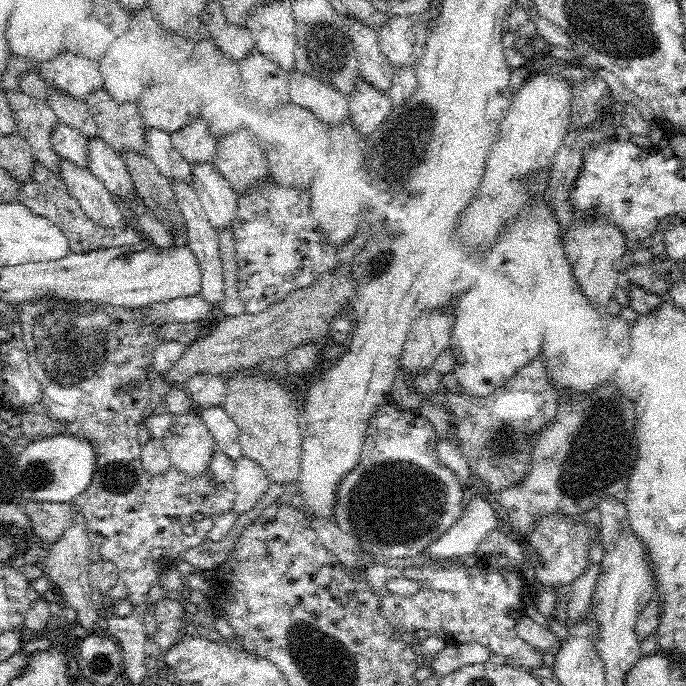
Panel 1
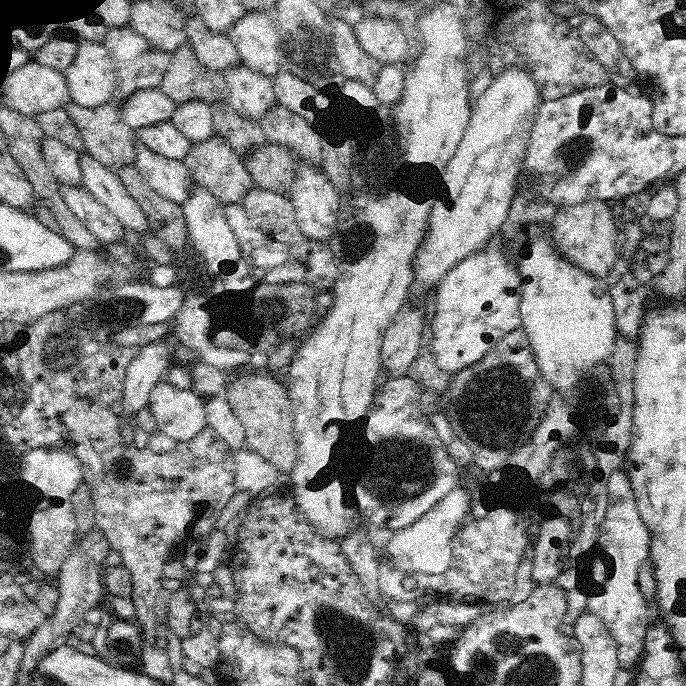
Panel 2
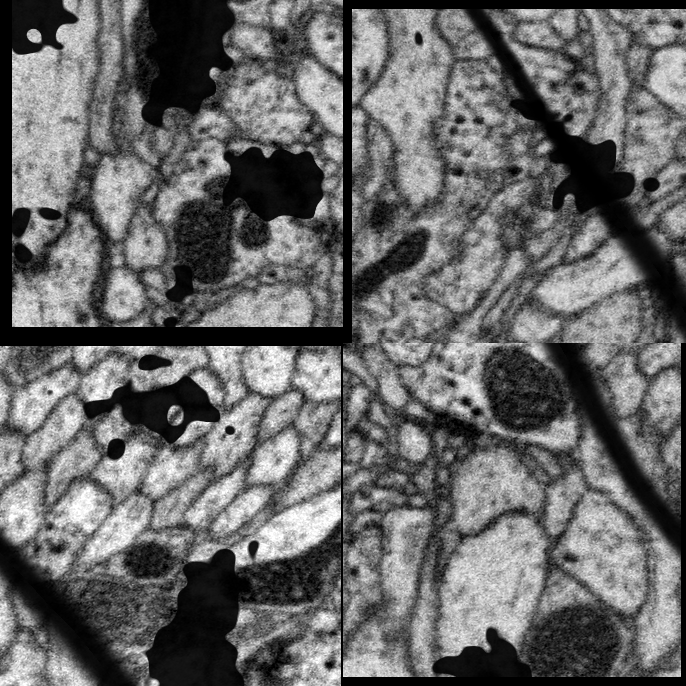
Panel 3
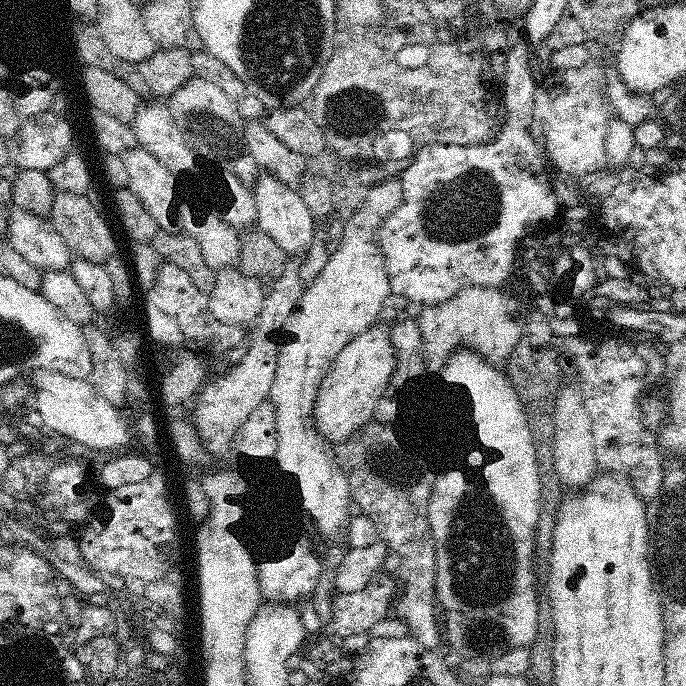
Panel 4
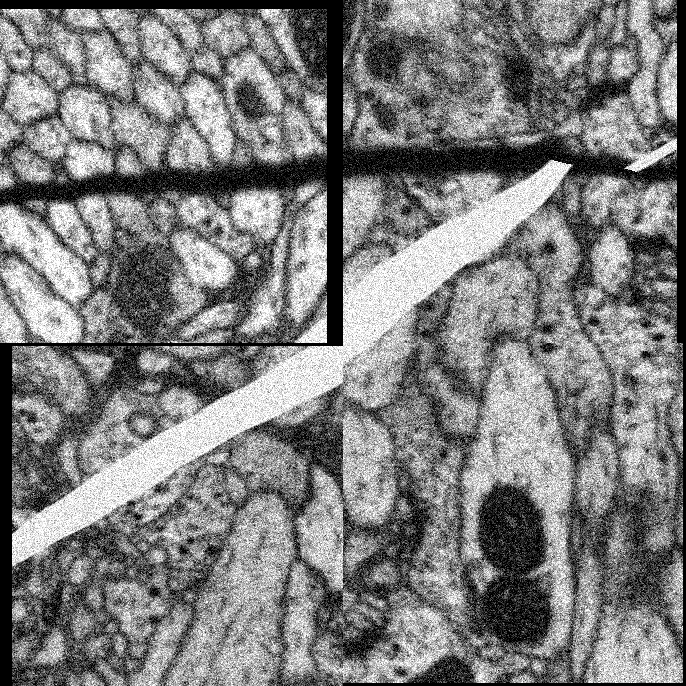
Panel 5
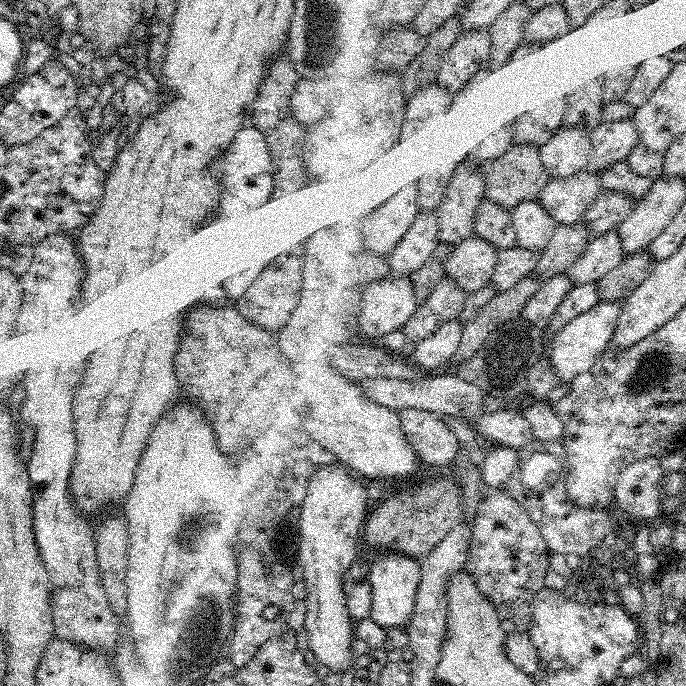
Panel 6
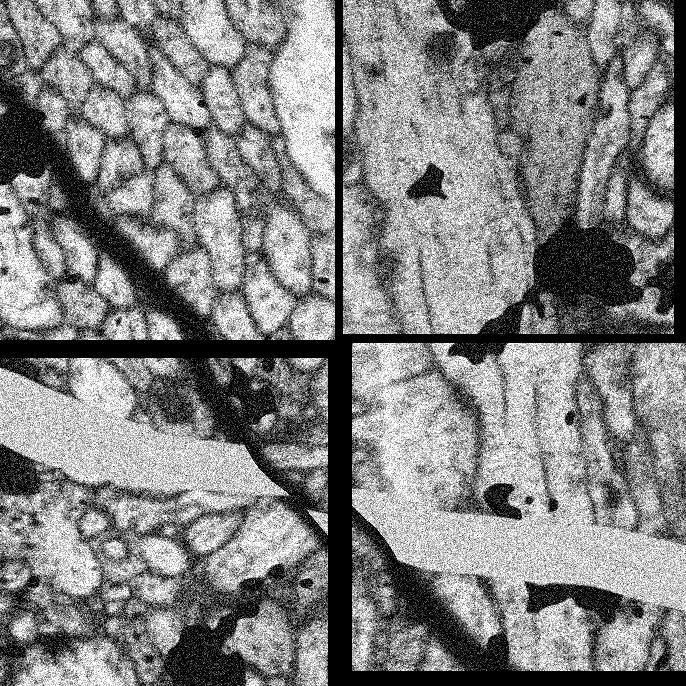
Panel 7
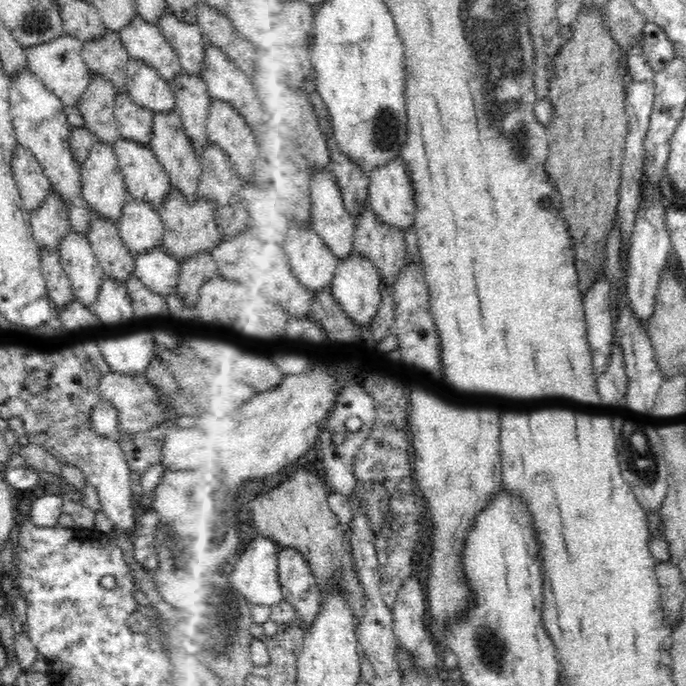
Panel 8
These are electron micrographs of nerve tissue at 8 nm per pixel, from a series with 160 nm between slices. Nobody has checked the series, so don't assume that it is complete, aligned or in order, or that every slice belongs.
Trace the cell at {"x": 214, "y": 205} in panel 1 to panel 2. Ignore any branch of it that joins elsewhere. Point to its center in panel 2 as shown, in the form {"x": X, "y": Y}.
{"x": 210, "y": 232}

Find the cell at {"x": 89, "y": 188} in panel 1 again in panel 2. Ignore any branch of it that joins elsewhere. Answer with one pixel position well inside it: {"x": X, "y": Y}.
{"x": 87, "y": 209}

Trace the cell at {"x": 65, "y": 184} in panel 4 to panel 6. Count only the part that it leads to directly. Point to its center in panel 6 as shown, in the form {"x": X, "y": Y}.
{"x": 618, "y": 178}

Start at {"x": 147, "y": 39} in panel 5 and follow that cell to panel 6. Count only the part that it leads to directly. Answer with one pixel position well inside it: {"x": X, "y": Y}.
{"x": 470, "y": 52}

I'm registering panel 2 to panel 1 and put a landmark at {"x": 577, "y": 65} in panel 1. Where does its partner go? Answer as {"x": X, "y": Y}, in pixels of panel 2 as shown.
{"x": 553, "y": 19}

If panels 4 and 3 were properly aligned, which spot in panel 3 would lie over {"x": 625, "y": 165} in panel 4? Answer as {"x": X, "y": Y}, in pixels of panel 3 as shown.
{"x": 363, "y": 357}

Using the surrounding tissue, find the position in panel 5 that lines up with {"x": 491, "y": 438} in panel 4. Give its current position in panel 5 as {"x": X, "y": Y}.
{"x": 524, "y": 387}

